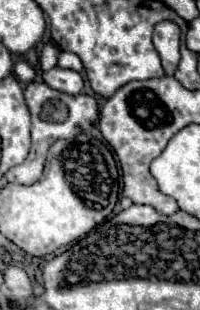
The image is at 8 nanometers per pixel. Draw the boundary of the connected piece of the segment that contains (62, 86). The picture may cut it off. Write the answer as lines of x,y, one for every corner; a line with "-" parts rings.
54,66
54,68
46,70
46,72
42,72
42,78
50,88
66,92
66,94
80,94
80,90
84,86
84,80
82,80
82,76
78,72
64,70
60,66

